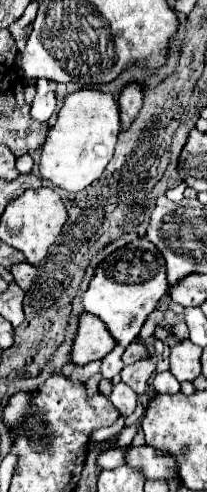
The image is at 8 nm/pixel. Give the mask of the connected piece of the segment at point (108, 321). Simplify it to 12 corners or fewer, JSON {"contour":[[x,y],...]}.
{"contour":[[148,239],[96,267],[82,295],[116,341],[104,379],[166,293],[166,265]]}

